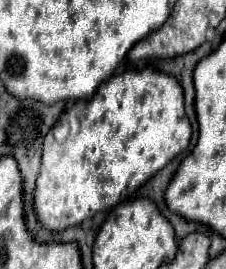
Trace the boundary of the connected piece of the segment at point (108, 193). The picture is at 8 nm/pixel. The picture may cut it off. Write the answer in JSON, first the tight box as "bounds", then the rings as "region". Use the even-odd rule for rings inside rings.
{"bounds":[33,68,191,232],"region":[[[151,68],[115,74],[113,78],[101,82],[91,100],[79,100],[73,108],[63,112],[61,120],[43,138],[41,168],[33,192],[33,208],[39,222],[43,228],[59,232],[79,226],[83,220],[93,218],[101,210],[113,208],[115,204],[127,200],[179,152],[183,152],[189,140],[191,122],[183,106],[183,88],[171,74]]]}

